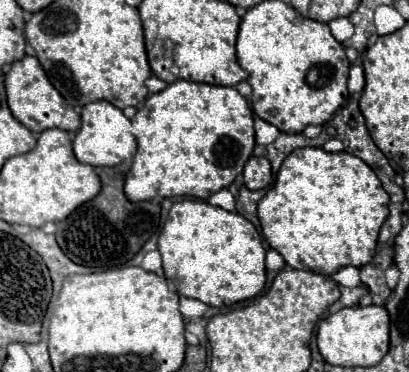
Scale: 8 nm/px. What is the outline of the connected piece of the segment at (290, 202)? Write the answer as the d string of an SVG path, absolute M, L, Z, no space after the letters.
M304 147L284 159L276 183L258 203L258 217L266 241L290 267L332 275L340 267L362 267L372 261L388 203L380 179L360 157Z

